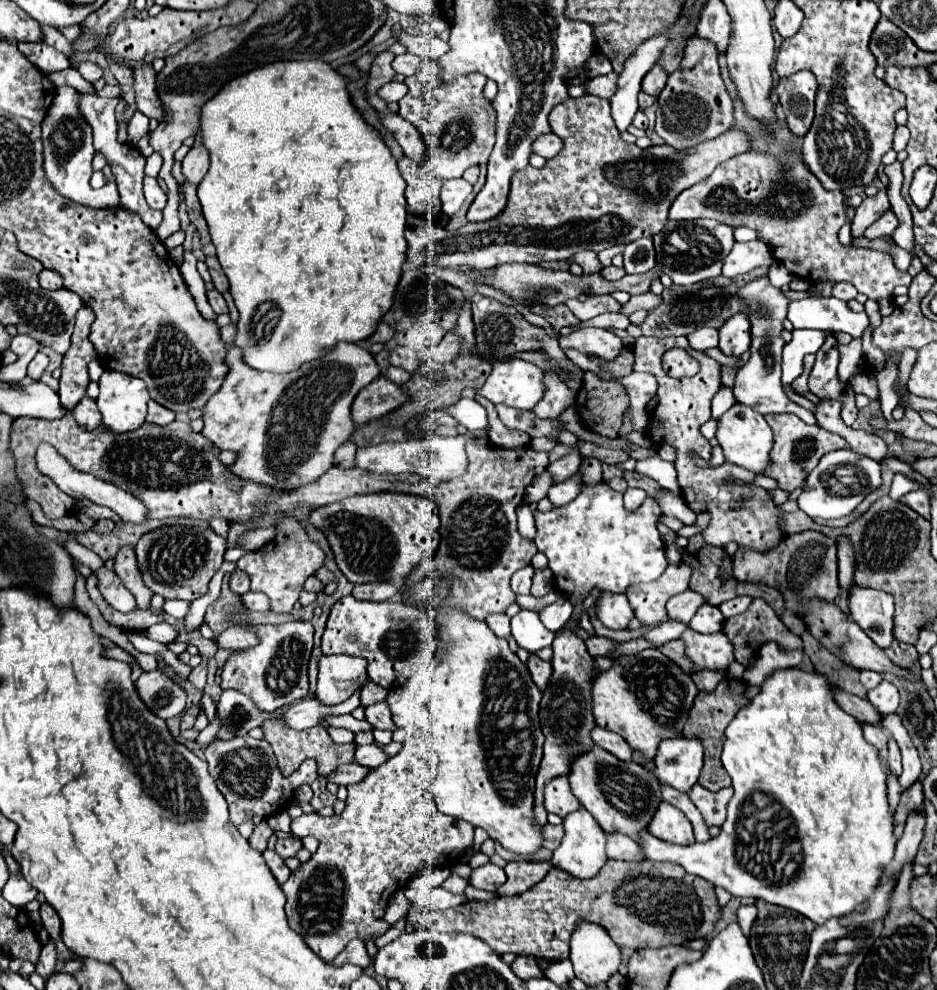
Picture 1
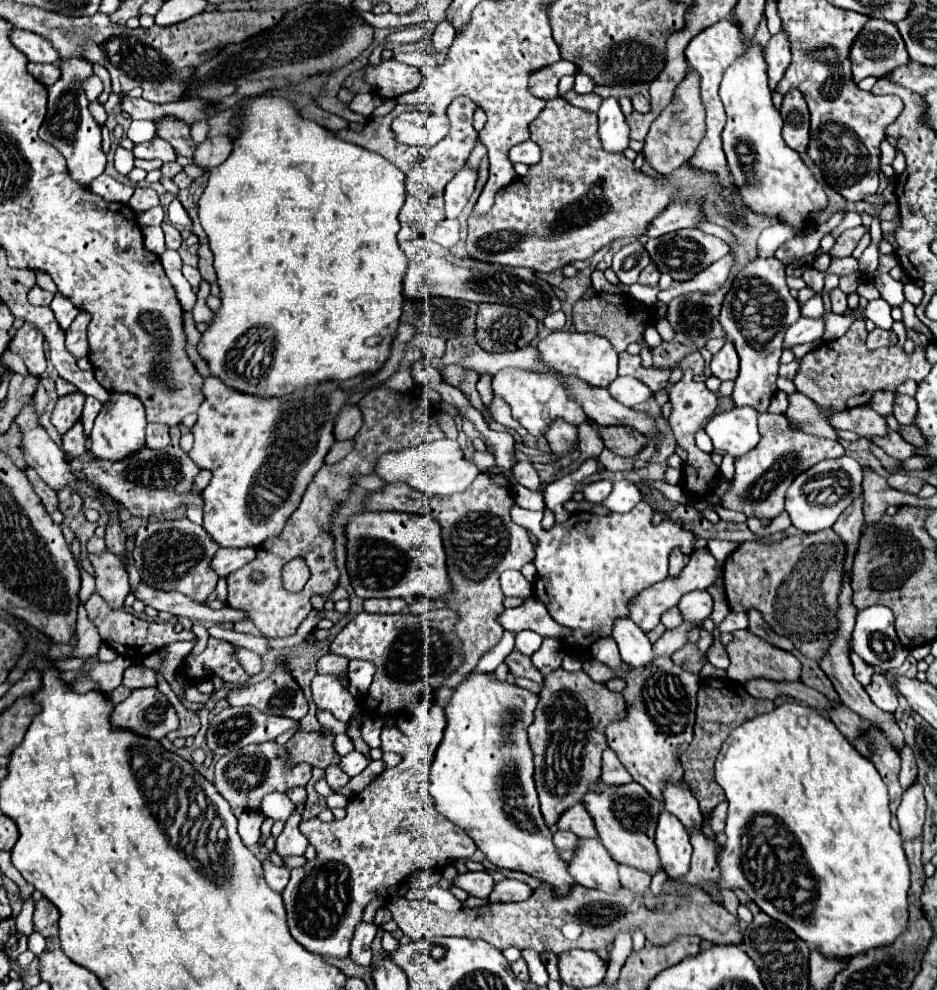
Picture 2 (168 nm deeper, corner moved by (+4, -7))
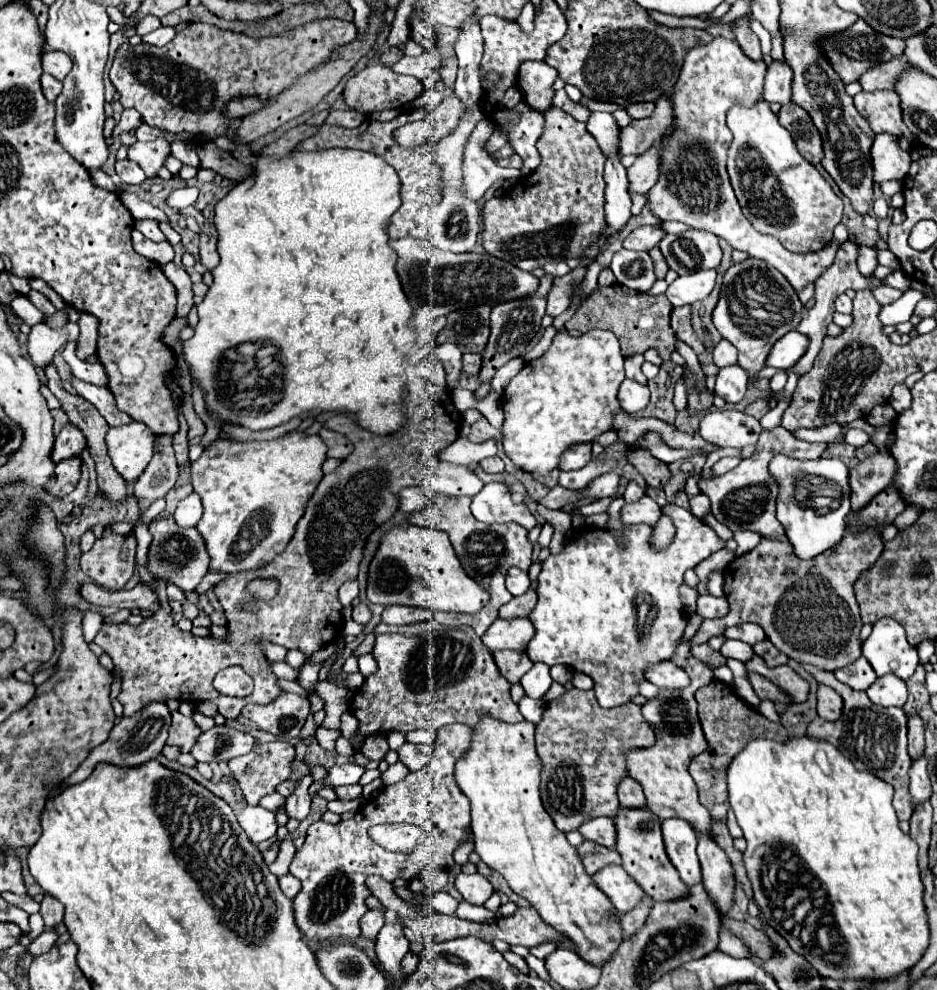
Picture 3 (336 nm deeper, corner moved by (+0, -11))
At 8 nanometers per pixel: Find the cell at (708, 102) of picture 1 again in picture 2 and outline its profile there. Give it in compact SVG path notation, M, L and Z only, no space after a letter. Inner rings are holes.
M689 72L685 80L677 86L673 102L651 124L651 130L643 142L641 154L657 174L669 176L673 170L683 166L693 156L697 144L703 138L703 130L705 130L705 110L699 96L699 76Z

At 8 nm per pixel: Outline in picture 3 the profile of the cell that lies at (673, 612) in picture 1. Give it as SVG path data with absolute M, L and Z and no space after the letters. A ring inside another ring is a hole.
M707 594L707 596L699 596L695 612L701 618L721 618L727 614L727 610L729 610L729 606L727 606L725 598L715 598L715 596Z

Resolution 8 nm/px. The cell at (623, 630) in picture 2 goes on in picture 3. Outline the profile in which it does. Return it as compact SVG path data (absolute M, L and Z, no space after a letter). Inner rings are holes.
M669 660L647 664L643 674L659 688L683 688L689 682L689 676Z

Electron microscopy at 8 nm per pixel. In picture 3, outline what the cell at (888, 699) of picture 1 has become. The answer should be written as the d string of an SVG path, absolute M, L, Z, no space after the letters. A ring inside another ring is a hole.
M885 674L885 676L877 678L875 684L869 686L867 696L873 704L885 706L885 708L891 708L891 706L903 708L905 700L907 700L907 688L901 678L895 678L893 674Z

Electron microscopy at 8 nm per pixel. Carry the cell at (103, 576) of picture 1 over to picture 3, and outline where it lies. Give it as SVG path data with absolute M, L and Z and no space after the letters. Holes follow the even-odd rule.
M105 528L101 540L81 556L81 570L105 590L121 590L135 570L135 546L131 536L113 534Z

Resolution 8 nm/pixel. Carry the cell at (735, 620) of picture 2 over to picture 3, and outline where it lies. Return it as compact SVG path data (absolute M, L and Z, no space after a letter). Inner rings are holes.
M739 624L739 626L731 626L725 630L725 638L737 638L737 640L743 640L747 644L755 644L759 640L765 640L765 632L763 628L759 628L757 624Z

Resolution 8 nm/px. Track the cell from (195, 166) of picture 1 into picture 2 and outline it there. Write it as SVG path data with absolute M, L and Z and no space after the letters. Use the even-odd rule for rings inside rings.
M223 134L223 136L207 138L205 142L199 144L193 164L197 164L199 168L219 166L219 164L223 164L229 158L231 150L233 150L233 136ZM229 138L231 138L231 142L229 142Z

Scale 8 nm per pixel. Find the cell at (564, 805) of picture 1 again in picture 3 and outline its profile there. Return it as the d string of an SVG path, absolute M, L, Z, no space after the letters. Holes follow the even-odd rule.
M593 818L579 826L579 832L585 840L597 842L601 846L613 848L615 846L615 824L611 818Z

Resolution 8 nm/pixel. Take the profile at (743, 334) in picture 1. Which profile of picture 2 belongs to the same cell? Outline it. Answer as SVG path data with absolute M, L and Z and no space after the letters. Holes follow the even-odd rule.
M727 342L719 354L711 360L711 372L719 380L735 380L739 372L739 356L735 352L735 346Z

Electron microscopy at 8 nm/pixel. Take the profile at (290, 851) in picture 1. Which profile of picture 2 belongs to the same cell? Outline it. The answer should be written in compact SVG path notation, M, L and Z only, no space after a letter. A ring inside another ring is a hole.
M293 810L289 820L285 822L283 832L277 838L279 856L301 856L305 852L305 848L309 846L307 838L299 832L299 822L301 822L301 814L297 810Z

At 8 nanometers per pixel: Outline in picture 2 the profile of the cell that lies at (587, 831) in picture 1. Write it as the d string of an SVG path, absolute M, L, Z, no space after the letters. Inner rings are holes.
M579 838L579 848L569 862L569 874L577 884L607 894L613 894L621 886L617 862L611 858L611 854L607 854L605 846L599 840L591 838Z

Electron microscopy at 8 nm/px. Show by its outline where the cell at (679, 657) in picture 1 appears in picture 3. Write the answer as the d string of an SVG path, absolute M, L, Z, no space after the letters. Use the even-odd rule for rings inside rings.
M707 644L693 646L693 648L691 648L691 656L699 658L699 660L701 660L701 662L705 662L707 666L711 666L711 670L713 670L713 668L717 668L717 666L723 666L723 664L725 664L725 656L721 656L721 652L717 652L717 650L709 648Z

